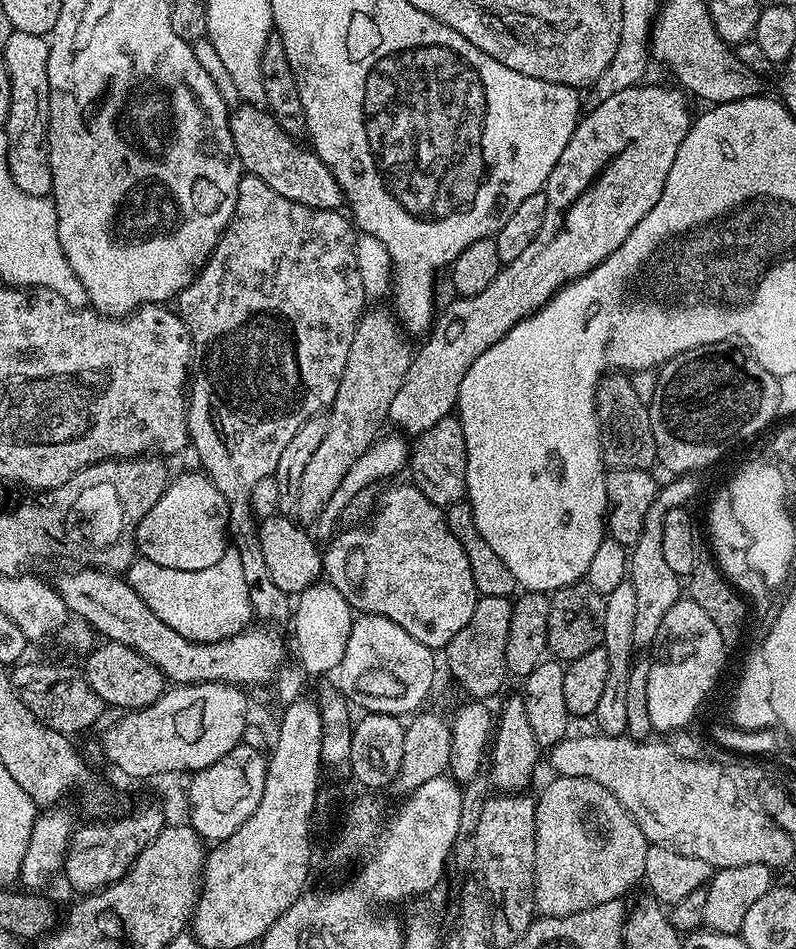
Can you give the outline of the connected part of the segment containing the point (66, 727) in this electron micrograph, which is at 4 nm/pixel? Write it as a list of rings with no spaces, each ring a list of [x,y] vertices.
[[[28,663],[15,665],[10,675],[18,698],[26,702],[26,710],[30,710],[30,714],[34,714],[38,722],[50,726],[50,730],[58,730],[69,738],[75,737],[75,732],[82,732],[91,724],[99,722],[100,715],[106,711],[106,705],[102,698],[98,698],[98,694],[94,694],[94,690],[90,690],[83,675],[72,676],[71,670],[63,668],[60,664]]]

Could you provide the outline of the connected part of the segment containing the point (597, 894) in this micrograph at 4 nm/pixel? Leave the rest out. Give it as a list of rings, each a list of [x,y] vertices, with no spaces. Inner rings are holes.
[[[556,776],[544,788],[544,793],[539,793],[536,801],[536,833],[534,834],[534,866],[532,867],[532,877],[534,878],[534,898],[536,899],[536,910],[540,916],[569,916],[575,912],[581,912],[594,906],[602,906],[602,902],[619,900],[627,897],[627,892],[637,883],[643,881],[646,870],[646,850],[649,848],[648,839],[642,834],[638,822],[634,822],[632,815],[598,782],[590,778],[574,778],[573,776]]]

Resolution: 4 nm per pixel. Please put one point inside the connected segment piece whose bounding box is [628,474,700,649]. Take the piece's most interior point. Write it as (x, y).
(657, 588)

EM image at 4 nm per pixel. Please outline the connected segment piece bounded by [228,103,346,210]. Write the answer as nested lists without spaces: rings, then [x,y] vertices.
[[[241,103],[240,108],[231,109],[228,121],[230,134],[234,138],[234,150],[240,159],[241,169],[247,175],[262,178],[270,190],[290,198],[290,202],[302,202],[311,208],[331,208],[340,210],[345,207],[344,192],[338,186],[334,174],[318,158],[311,147],[304,148],[297,137],[287,133],[268,110],[254,104]]]

